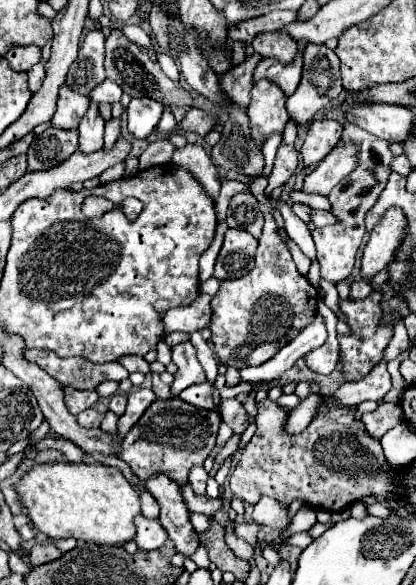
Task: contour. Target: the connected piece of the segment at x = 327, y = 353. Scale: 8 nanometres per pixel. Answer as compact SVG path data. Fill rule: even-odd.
M324 301L318 303L318 311L322 311L322 317L326 319L326 327L328 327L328 339L322 347L310 351L304 361L306 367L312 369L314 373L320 375L328 375L336 369L338 365L338 339L336 339L336 315L324 305Z

